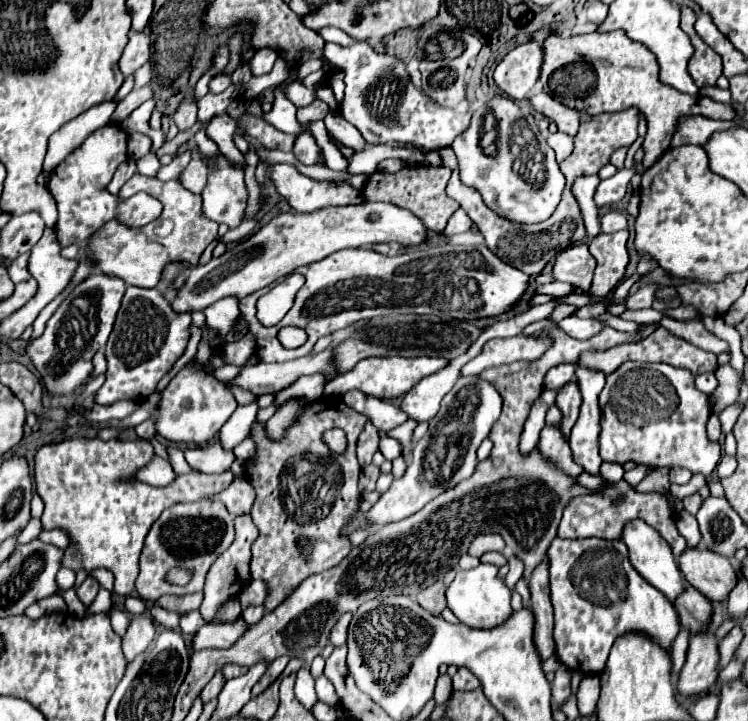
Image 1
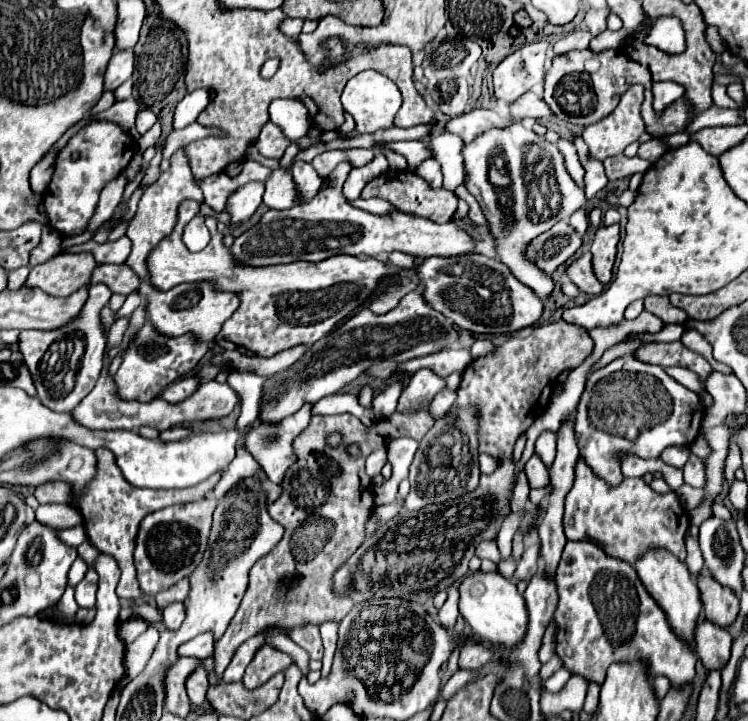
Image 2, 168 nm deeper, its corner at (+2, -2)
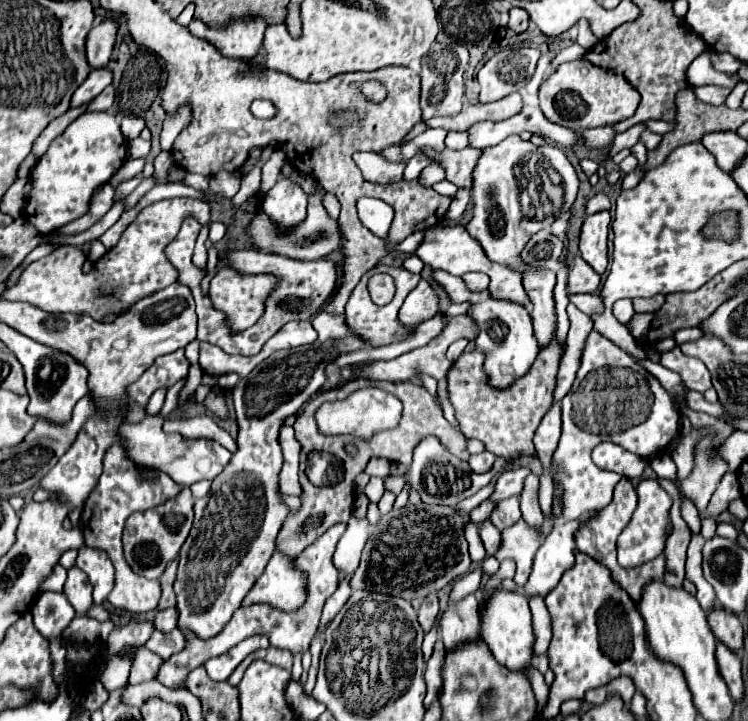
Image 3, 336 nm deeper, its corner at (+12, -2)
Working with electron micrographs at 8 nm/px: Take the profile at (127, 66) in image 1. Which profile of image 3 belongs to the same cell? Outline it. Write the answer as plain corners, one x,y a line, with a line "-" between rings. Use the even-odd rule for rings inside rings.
92,69
86,77
86,81
74,91
72,99
70,99
70,109
72,107
80,107
90,103
104,87
108,87
112,83
112,73
110,69

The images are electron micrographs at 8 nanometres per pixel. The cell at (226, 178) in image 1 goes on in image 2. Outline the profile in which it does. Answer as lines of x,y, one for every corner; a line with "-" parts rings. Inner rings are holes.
202,201
198,215
186,225
184,235
182,235
182,241
186,243
186,247
188,247
190,251
202,251
202,249
208,245
208,241
210,241
210,233
208,233
206,225
204,225
206,217
214,217
214,219
218,219
218,221
224,223
224,225
230,223
230,213
228,213
226,209
224,209
224,211
214,211
210,205
206,205
206,203

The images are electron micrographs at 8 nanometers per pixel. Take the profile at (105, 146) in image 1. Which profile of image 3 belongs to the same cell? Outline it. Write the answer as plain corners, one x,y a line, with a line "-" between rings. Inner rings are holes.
86,111
58,135
46,155
38,159
30,173
32,191
26,201
24,217
40,235
50,235
70,221
88,213
90,199
128,159
128,141
120,133
116,115
108,111

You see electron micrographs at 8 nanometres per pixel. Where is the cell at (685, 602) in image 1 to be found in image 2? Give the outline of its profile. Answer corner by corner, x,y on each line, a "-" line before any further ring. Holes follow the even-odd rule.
708,619
698,621
694,631
696,653
706,669
722,669
730,659
732,637
724,627
710,623

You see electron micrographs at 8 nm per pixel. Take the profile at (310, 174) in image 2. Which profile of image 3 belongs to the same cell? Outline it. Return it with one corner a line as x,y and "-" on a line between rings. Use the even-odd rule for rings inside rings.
280,179
262,199
262,211
282,233
294,229
306,219
306,205
304,191
286,179

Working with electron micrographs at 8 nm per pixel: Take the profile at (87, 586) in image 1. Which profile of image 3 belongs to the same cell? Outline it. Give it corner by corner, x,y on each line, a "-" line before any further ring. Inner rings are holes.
78,567
68,569
68,579
64,583
64,595
78,615
82,615
92,605
92,585
86,573

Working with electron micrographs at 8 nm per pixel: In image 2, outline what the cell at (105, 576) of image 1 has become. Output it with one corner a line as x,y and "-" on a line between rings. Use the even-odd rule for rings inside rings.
86,540
80,547
78,547
78,555
88,564
90,568
93,568
93,563
99,554
99,551

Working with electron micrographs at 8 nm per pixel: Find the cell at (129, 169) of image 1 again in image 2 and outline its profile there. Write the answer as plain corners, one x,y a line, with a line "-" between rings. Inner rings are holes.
118,175
118,177
112,179
110,183
106,183
106,187
104,187
102,193
100,193
98,215
94,215
94,223
92,223
88,229
98,229
100,225
104,225
104,223
114,215
114,209
116,209
116,205
118,205
120,199
122,199
124,187
126,187
126,177
124,177
124,175

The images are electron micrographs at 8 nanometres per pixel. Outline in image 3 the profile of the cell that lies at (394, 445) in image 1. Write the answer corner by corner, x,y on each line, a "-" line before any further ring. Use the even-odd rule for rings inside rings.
370,479
370,483
366,485
366,491
364,491
364,493
368,495
368,499
370,499
372,503
378,503
378,501
380,501
380,497
384,495
382,479

